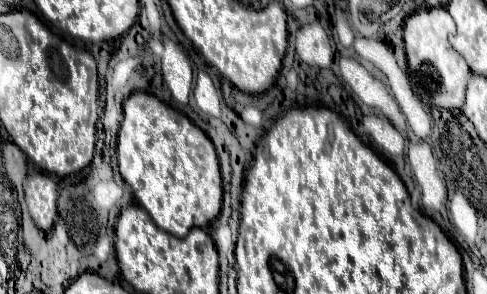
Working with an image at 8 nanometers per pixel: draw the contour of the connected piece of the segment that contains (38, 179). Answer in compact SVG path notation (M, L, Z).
M36 172L26 178L24 192L26 192L26 204L28 204L34 224L44 232L50 230L58 216L58 210L56 210L58 186L56 186L56 182L48 174Z

